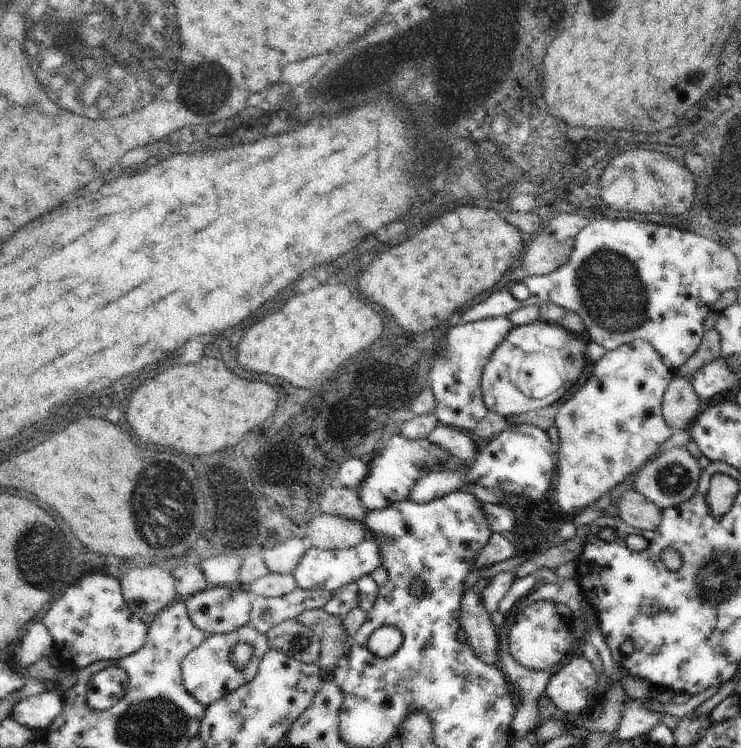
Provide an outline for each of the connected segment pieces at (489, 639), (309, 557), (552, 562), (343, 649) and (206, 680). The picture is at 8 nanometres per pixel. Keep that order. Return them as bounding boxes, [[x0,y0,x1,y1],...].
[[459,588,499,666],[293,538,381,592],[513,526,591,580],[295,610,351,682],[181,624,269,708]]

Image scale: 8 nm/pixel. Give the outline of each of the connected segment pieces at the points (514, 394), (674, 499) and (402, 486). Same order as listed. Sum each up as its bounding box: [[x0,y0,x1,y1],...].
[[479,320,587,420],[633,446,701,510],[359,432,451,512]]

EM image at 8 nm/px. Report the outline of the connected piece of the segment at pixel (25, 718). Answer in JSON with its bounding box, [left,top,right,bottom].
[9,690,63,732]

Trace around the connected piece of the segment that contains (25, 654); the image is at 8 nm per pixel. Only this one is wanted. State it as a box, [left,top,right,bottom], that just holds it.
[17,624,53,672]

